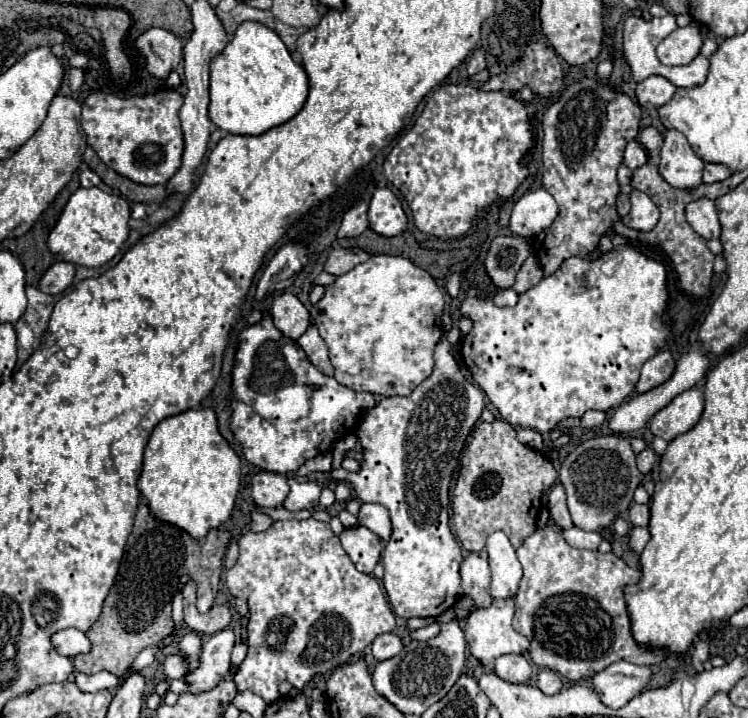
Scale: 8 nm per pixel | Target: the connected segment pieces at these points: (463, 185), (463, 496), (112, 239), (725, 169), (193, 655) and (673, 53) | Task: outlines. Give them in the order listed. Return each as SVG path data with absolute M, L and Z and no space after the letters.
M445 83L431 93L413 129L403 135L387 155L383 175L407 199L419 231L443 239L459 237L469 229L479 209L485 209L499 199L509 199L517 185L529 176L528 168L519 165L519 161L531 147L531 141L533 133L523 101L503 91L483 91L471 83Z
M497 419L493 423L485 423L485 421L477 423L461 455L461 469L459 469L455 489L453 489L453 527L461 545L467 551L481 551L485 547L485 539L491 533L503 531L515 549L521 547L521 543L537 529L537 513L541 509L541 495L549 491L555 481L557 481L555 467L547 459L543 459L540 452L519 443L515 429L507 421Z
M79 187L69 197L57 225L49 233L47 247L63 261L83 267L101 267L115 257L123 241L127 239L129 217L131 217L131 209L123 197L105 193L99 187L89 187L89 189Z
M705 163L703 183L717 183L731 175L731 167L725 163Z
M193 631L187 633L179 641L179 651L189 661L189 671L193 671L193 667L197 667L197 663L199 663L199 655L201 655L201 637Z
M695 23L675 29L657 47L657 57L663 65L689 65L701 49L701 33Z

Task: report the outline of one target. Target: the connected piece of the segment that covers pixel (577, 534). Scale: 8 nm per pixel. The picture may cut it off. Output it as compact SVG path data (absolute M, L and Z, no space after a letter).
M577 527L565 529L565 531L561 531L561 535L571 547L577 547L577 549L597 549L601 543L599 533L587 533L587 531L577 529Z

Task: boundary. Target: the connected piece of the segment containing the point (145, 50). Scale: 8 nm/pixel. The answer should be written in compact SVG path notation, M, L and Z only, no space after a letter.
M147 29L135 39L135 49L145 57L149 73L159 79L167 79L183 59L181 41L167 29Z

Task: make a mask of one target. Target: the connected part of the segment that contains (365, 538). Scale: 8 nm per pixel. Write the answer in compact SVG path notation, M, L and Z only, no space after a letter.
M361 525L345 529L339 539L347 555L353 559L355 567L361 573L373 573L373 567L379 563L381 557L381 539Z

